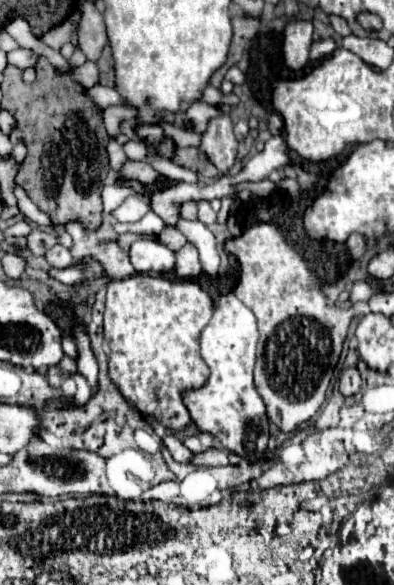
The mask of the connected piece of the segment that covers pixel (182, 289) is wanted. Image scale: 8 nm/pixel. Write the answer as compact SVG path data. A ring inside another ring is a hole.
M66 222L66 232L74 240L72 254L94 258L102 264L106 274L112 278L108 284L106 294L106 312L104 312L104 340L110 348L108 356L108 372L112 382L118 386L120 394L144 416L154 416L162 424L166 424L172 430L182 430L184 426L192 424L190 414L186 406L182 404L182 392L188 388L200 388L208 376L210 370L206 362L200 358L198 352L198 338L200 330L208 324L212 318L212 298L196 284L196 282L170 282L166 278L152 278L152 276L132 276L134 268L128 260L128 254L118 246L114 240L106 242L94 242L92 232L86 230L80 222Z

